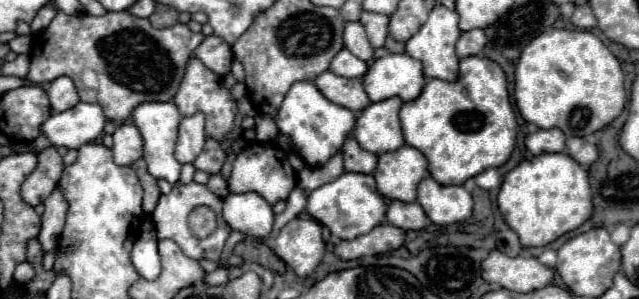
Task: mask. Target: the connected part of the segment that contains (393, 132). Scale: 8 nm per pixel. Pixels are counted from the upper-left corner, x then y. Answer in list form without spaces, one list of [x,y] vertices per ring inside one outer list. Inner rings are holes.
[[[391,97],[363,109],[363,113],[357,117],[353,135],[365,151],[381,155],[389,149],[399,149],[405,145],[399,125],[401,103],[403,101],[399,97]]]

